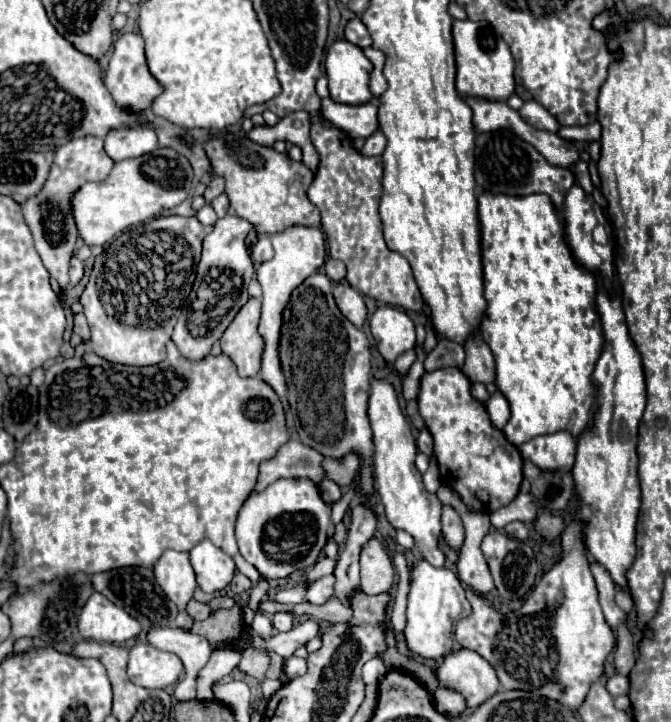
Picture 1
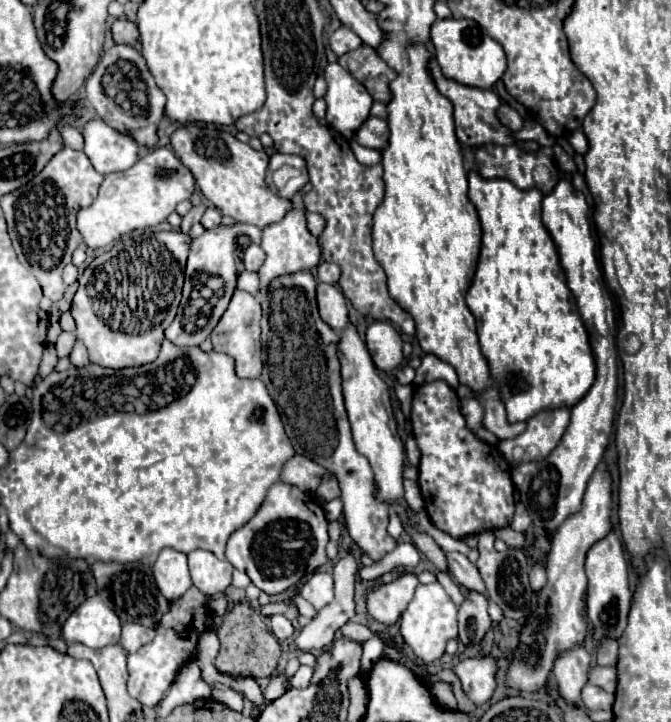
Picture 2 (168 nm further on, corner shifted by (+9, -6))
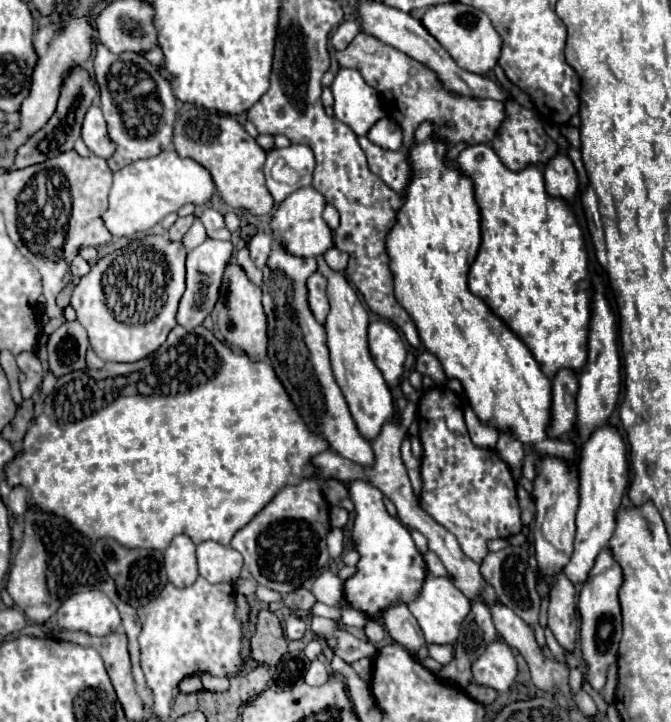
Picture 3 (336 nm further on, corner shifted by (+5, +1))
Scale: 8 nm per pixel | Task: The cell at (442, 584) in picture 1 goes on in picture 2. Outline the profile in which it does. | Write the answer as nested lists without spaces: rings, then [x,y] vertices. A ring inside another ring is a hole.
[[[432,582],[432,584],[418,584],[414,598],[410,600],[408,608],[404,610],[404,614],[400,616],[400,634],[404,638],[404,642],[412,648],[412,652],[424,662],[436,662],[442,658],[444,650],[446,650],[446,642],[450,638],[458,636],[458,606],[450,600],[450,596],[446,594],[446,590],[440,586],[440,582]]]

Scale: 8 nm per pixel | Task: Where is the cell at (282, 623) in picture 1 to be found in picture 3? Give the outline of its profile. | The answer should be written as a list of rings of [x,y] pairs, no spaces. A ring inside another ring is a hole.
[[[286,617],[284,619],[284,633],[288,639],[296,641],[302,639],[306,633],[306,623],[302,619],[294,619],[294,617]]]

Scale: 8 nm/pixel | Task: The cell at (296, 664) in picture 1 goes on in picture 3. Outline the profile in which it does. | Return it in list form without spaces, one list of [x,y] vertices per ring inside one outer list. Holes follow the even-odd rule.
[[[312,661],[312,665],[310,665],[310,669],[308,669],[308,673],[306,673],[306,683],[308,685],[324,685],[328,679],[330,679],[330,669],[328,669],[328,665],[324,665],[322,661]]]

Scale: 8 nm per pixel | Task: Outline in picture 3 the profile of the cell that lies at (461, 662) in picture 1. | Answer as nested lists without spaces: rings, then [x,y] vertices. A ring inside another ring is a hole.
[[[494,641],[486,647],[484,655],[480,655],[480,659],[472,665],[472,673],[474,683],[504,693],[516,679],[518,665],[512,649],[504,641]]]

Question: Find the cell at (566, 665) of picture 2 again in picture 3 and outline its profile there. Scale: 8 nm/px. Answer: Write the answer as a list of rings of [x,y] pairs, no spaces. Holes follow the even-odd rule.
[[[560,573],[550,591],[548,605],[548,627],[558,639],[558,643],[572,651],[578,639],[578,619],[576,619],[576,587],[572,581]]]

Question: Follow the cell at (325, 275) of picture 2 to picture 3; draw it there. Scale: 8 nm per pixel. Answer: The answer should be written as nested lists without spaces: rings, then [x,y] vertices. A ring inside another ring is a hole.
[[[336,247],[328,249],[328,251],[324,253],[324,259],[326,259],[326,263],[328,263],[334,271],[340,271],[340,273],[346,269],[346,263],[348,263],[348,255],[346,255],[344,251],[336,249]]]

